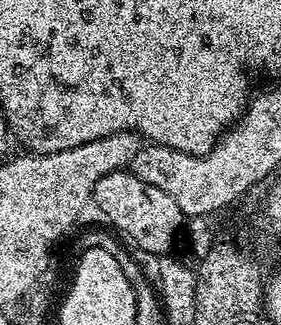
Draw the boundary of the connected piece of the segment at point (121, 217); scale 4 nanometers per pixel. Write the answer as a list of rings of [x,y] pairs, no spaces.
[[[129,169],[101,177],[95,186],[93,203],[99,206],[100,213],[112,223],[110,226],[120,236],[128,235],[141,250],[148,251],[151,257],[168,254],[175,238],[178,235],[180,238],[185,223],[181,209],[177,209],[177,204],[166,193],[161,193],[161,189],[153,189],[153,185],[145,185],[145,181],[141,181]]]

